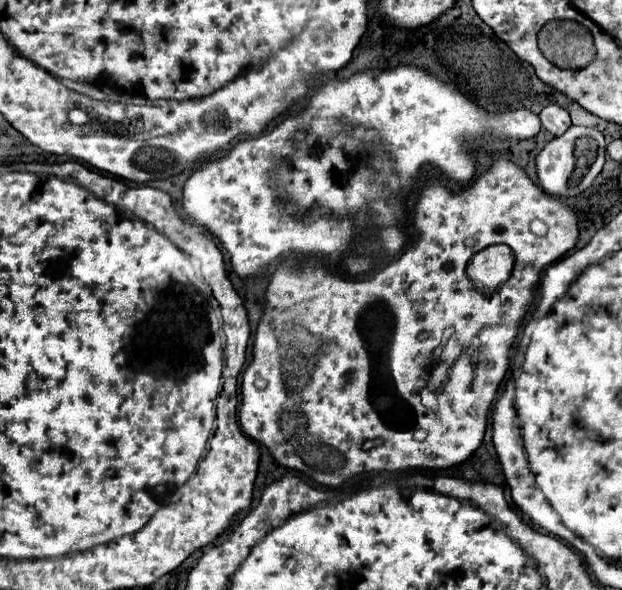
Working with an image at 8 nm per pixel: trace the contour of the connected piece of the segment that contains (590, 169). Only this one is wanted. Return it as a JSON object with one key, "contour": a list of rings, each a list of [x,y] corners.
{"contour":[[[571,126],[563,136],[547,142],[545,148],[535,158],[541,188],[557,198],[571,198],[585,192],[599,176],[603,162],[605,162],[603,134],[597,128],[585,126]]]}

